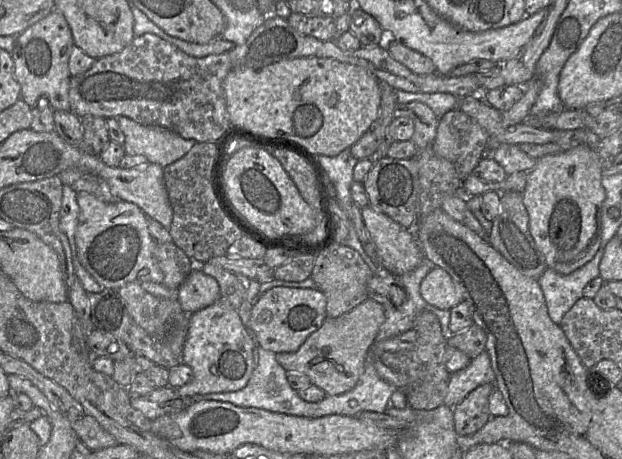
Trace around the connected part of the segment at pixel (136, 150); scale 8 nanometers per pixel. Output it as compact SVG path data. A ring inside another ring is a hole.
M128 117L116 120L125 135L125 154L145 156L149 163L161 167L182 158L196 143L160 126L141 125Z

